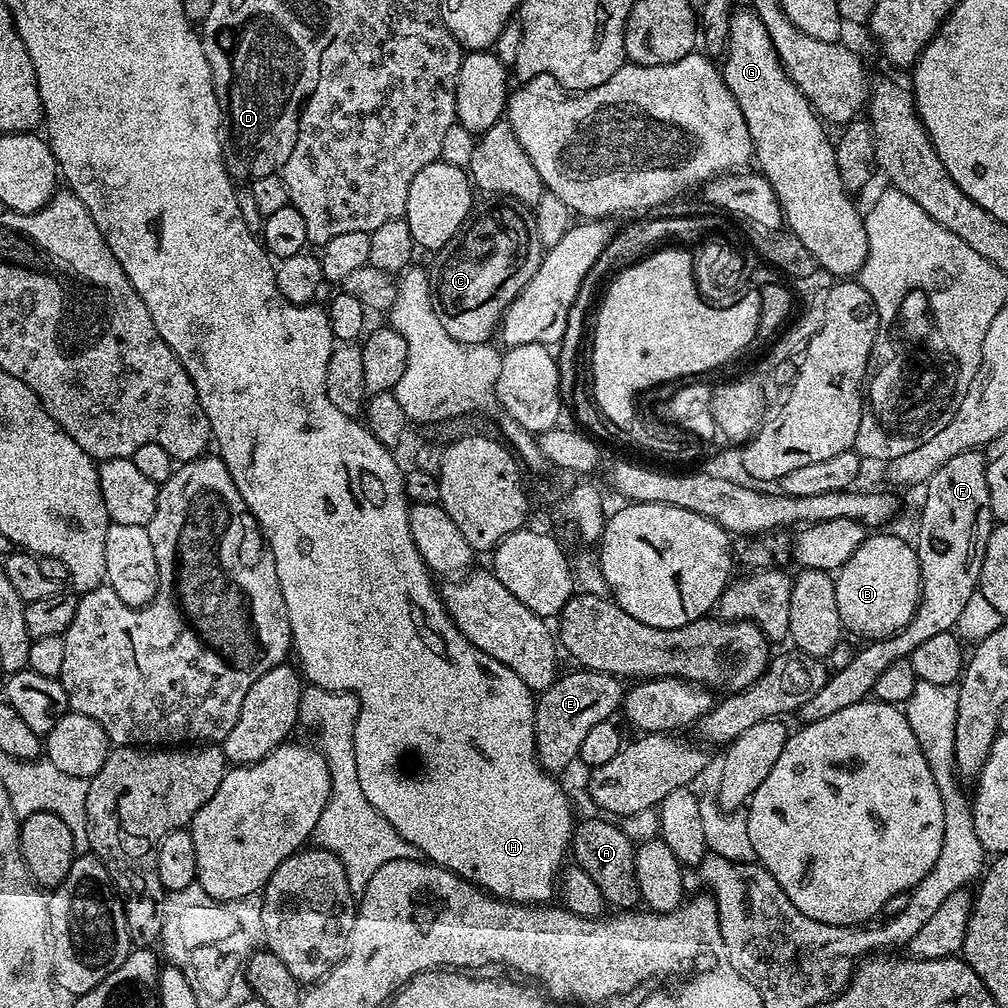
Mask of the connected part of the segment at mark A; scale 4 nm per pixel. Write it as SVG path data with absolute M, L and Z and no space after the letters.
M608 818L581 819L573 831L570 852L573 857L576 855L575 867L582 869L590 878L594 878L598 890L602 890L605 901L611 907L613 904L613 909L632 910L641 903L638 878L634 870L634 840L633 837L626 835L619 823Z

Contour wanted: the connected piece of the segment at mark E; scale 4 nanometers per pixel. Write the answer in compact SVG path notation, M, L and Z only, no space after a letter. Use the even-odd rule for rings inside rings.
M576 670L561 675L536 702L536 759L549 774L564 774L577 763L582 741L598 722L612 720L621 711L625 681L618 676L591 670Z

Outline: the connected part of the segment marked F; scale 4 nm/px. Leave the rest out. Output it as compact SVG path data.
M973 450L954 454L954 458L950 458L950 462L942 466L942 470L938 470L928 479L929 489L926 502L918 512L919 532L914 541L916 557L920 563L920 601L914 618L910 618L907 626L901 632L897 632L895 636L885 640L871 641L864 646L868 648L862 649L845 668L840 668L837 672L835 669L829 675L826 686L822 686L822 690L818 690L814 698L810 698L799 708L798 716L801 716L804 724L813 724L822 718L830 718L830 714L838 714L838 710L846 710L846 706L854 706L858 702L869 699L873 695L878 678L882 678L882 674L889 666L894 666L894 662L899 660L909 659L912 652L918 650L922 642L934 638L934 634L942 634L955 629L958 618L962 618L962 609L966 607L967 600L980 587L982 558L986 554L986 542L994 527L994 517L990 506L990 486L986 482L987 469L988 462L985 453Z

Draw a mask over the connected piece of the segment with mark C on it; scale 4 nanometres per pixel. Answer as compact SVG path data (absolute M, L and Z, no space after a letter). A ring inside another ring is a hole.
M508 196L484 198L477 203L462 226L435 253L432 268L427 269L429 286L432 291L434 310L446 333L463 344L483 344L493 339L498 325L504 319L504 312L514 302L514 298L530 282L534 270L538 270L542 259L542 249L538 242L535 215L525 205Z

